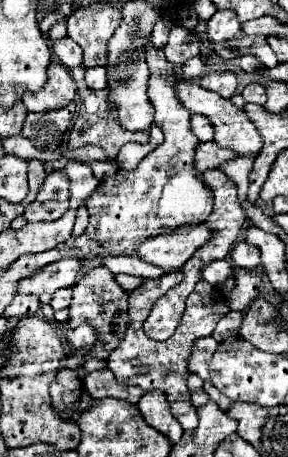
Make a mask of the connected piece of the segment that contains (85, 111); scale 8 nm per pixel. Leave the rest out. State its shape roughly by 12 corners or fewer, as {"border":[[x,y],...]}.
{"border":[[83,66],[71,70],[81,98],[67,146],[97,144],[115,160],[123,144],[148,142],[111,118],[107,88],[88,90]]}

